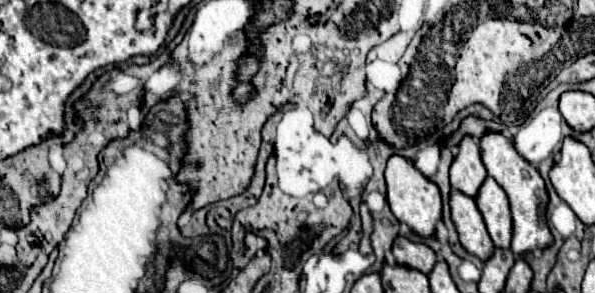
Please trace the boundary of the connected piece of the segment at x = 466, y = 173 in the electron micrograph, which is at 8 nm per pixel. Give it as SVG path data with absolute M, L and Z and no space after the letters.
M465 137L457 149L457 157L451 167L451 187L475 199L485 177L487 169L481 161L479 143L471 137Z

